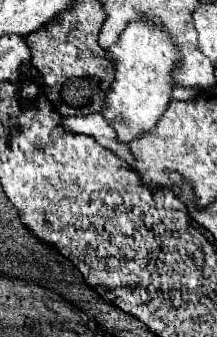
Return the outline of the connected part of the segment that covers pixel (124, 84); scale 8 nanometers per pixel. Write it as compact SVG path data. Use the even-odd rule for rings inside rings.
M133 20L121 32L119 40L107 48L109 56L117 62L117 74L101 114L113 124L123 142L131 142L149 132L171 102L171 92L175 88L173 74L181 62L181 48L169 36L171 34L157 22Z

